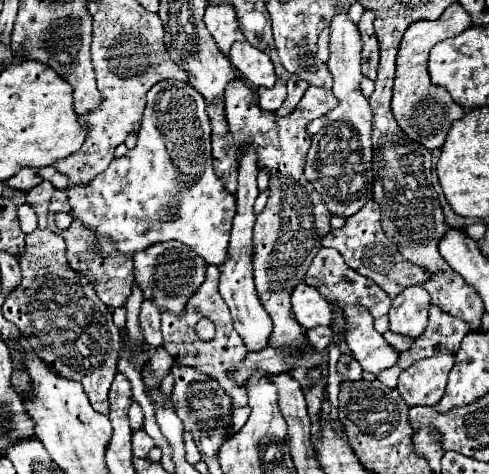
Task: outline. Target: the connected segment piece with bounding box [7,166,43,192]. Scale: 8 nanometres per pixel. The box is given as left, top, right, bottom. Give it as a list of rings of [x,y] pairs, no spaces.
[[[25,166],[23,170],[19,170],[15,176],[11,176],[11,178],[7,180],[7,186],[15,188],[15,190],[21,190],[21,192],[29,192],[31,186],[37,186],[41,180],[43,180],[43,178],[37,174],[37,170]]]

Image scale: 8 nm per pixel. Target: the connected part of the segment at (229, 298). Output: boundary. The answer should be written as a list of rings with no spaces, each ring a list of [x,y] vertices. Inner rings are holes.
[[[247,150],[247,154],[241,156],[239,162],[239,188],[237,188],[237,214],[233,218],[233,228],[231,228],[231,240],[229,240],[229,250],[227,250],[227,258],[223,264],[219,264],[219,292],[223,296],[223,300],[227,302],[231,316],[233,316],[233,326],[237,330],[237,334],[243,338],[245,346],[249,352],[261,350],[267,346],[267,338],[273,330],[271,318],[267,314],[267,310],[261,306],[257,292],[255,292],[255,284],[253,284],[253,227],[255,224],[255,214],[253,214],[253,202],[259,196],[257,190],[257,166],[255,166],[255,154],[251,154],[251,150]]]

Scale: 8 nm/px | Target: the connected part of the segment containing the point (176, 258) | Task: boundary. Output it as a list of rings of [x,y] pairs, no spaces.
[[[175,240],[149,246],[147,250],[135,254],[133,262],[135,262],[135,282],[141,288],[143,298],[153,300],[159,312],[173,312],[173,314],[185,312],[189,298],[203,284],[207,270],[207,262],[203,262],[203,258],[195,254],[195,250]]]

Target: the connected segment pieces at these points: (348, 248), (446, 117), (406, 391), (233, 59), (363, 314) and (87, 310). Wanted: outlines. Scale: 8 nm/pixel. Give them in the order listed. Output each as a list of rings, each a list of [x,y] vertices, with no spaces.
[[[369,200],[357,214],[349,216],[341,230],[331,230],[323,238],[321,244],[339,250],[349,268],[371,278],[377,286],[381,286],[387,292],[387,296],[391,300],[403,288],[407,288],[411,284],[421,284],[421,280],[427,278],[427,274],[423,274],[423,270],[419,270],[417,266],[411,266],[411,262],[403,262],[399,250],[395,250],[395,246],[391,246],[391,242],[387,242],[387,236],[383,234],[381,222],[379,222],[379,204],[375,200]]]
[[[453,2],[437,20],[417,20],[413,22],[399,44],[399,54],[397,54],[397,74],[395,74],[395,86],[393,86],[393,100],[391,100],[391,110],[397,120],[397,124],[403,128],[403,132],[413,138],[415,142],[423,144],[429,150],[441,148],[445,142],[445,136],[451,128],[451,124],[459,118],[463,118],[465,110],[453,98],[449,96],[443,86],[437,86],[429,80],[427,72],[427,60],[429,60],[429,50],[437,42],[457,36],[463,30],[473,26],[471,14],[463,10],[459,2]]]
[[[435,354],[423,358],[401,372],[397,390],[409,406],[433,406],[445,394],[447,378],[453,366],[453,356]]]
[[[235,42],[229,52],[229,62],[253,86],[271,88],[277,80],[269,56],[257,48],[253,48],[249,42],[243,42],[243,44]]]
[[[347,306],[345,318],[349,322],[347,346],[365,372],[379,374],[399,362],[399,352],[373,328],[373,318],[365,306]]]
[[[37,228],[35,232],[27,234],[25,248],[17,256],[17,260],[19,260],[23,278],[21,278],[21,284],[5,296],[3,316],[17,326],[17,330],[21,332],[21,340],[29,342],[31,350],[57,376],[81,382],[85,388],[85,394],[89,396],[91,406],[99,414],[109,414],[107,394],[109,394],[109,386],[113,382],[113,376],[117,372],[117,360],[119,360],[119,352],[121,352],[121,334],[119,334],[119,328],[113,324],[109,306],[105,306],[99,300],[91,282],[83,274],[79,274],[77,270],[73,270],[69,266],[67,256],[65,256],[63,238],[57,236],[55,232],[51,232],[49,228],[45,228],[45,230]]]

